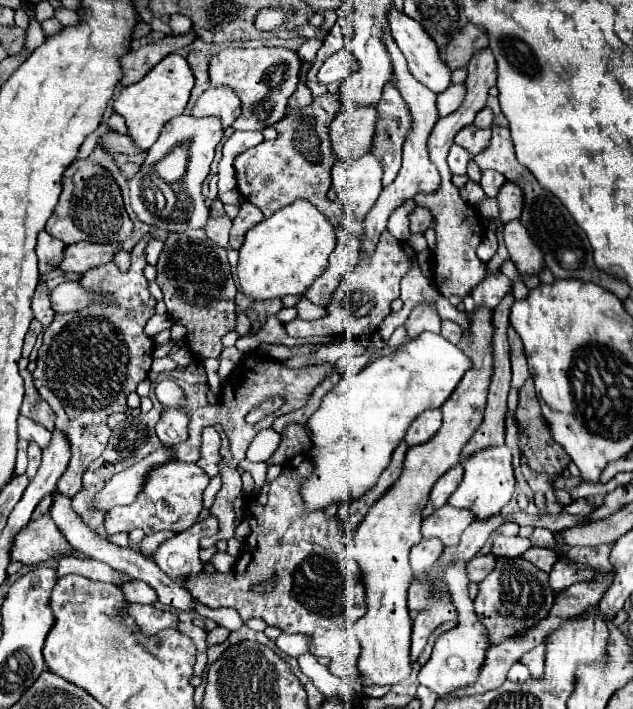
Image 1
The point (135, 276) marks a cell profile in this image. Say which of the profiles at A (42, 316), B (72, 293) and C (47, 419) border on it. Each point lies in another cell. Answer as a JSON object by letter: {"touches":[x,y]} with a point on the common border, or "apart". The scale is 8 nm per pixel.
{"A":{"touches":[50,323]},"B":{"touches":[91,302]},"C":{"touches":[43,399]}}

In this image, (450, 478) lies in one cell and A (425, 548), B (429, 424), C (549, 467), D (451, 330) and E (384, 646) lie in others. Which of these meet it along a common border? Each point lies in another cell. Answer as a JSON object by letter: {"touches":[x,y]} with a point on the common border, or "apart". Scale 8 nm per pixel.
{"A":"apart","B":"apart","C":"apart","D":"apart","E":{"touches":[434,484]}}

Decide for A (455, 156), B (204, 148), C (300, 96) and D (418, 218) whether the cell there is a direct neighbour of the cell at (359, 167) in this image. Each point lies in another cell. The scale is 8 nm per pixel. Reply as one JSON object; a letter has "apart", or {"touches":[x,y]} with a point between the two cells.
{"A":"apart","B":"apart","C":"apart","D":"apart"}

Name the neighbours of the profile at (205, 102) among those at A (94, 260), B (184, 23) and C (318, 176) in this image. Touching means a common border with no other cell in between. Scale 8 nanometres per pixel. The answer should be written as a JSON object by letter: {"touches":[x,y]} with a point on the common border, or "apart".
{"A":"apart","B":"apart","C":"apart"}

